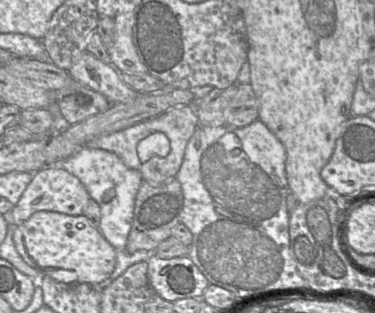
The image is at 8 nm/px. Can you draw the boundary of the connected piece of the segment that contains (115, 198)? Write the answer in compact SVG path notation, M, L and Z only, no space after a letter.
M88 147L79 149L74 155L60 161L56 166L77 177L91 199L100 206L101 218L97 227L116 251L116 266L110 280L119 277L131 265L137 262L147 262L154 255L154 251L140 250L131 254L126 249L132 225L135 198L143 183L139 171L126 166L120 157L111 151Z

